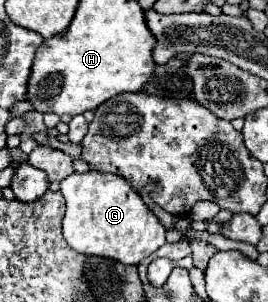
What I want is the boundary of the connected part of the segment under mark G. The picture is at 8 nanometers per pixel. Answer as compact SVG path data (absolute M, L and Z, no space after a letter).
M73 173L61 181L67 199L63 235L69 247L83 255L107 257L125 265L139 265L165 243L165 227L147 209L143 199L125 179L113 173Z

